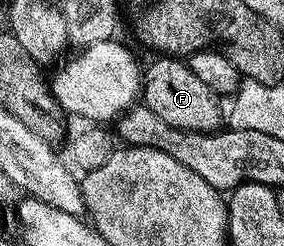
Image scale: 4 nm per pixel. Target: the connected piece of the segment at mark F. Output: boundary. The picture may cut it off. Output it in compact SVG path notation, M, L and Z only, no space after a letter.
M156 57L142 75L142 103L149 107L166 125L183 131L203 131L215 133L221 130L226 119L225 108L220 108L221 96L211 91L207 85L188 68L187 62L176 57Z

